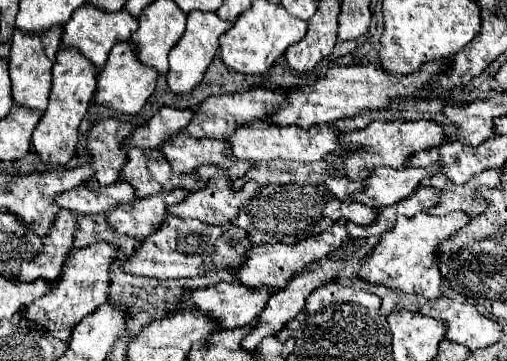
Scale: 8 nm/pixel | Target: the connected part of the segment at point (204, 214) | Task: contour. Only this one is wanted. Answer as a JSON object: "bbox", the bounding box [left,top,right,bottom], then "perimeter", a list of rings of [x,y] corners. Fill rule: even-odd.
{"bbox":[167,166,255,226],"perimeter":[[[201,166],[197,170],[197,176],[199,176],[201,182],[205,182],[205,186],[187,194],[185,200],[181,200],[179,204],[173,204],[171,208],[167,208],[169,214],[179,216],[179,218],[197,218],[205,224],[221,226],[221,224],[227,224],[227,222],[235,220],[239,208],[255,196],[255,184],[245,184],[239,192],[231,192],[231,180],[227,178],[225,170],[219,168],[219,166]]]}

